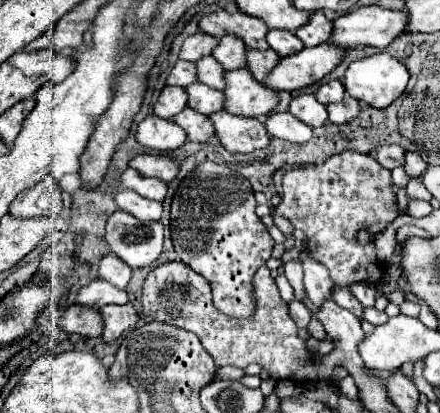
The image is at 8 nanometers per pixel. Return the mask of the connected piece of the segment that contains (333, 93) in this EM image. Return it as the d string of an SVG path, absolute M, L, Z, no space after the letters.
M332 79L328 83L322 83L318 89L316 89L316 99L322 103L322 105L328 105L328 103L338 103L342 101L344 97L344 85L338 81L338 79Z

